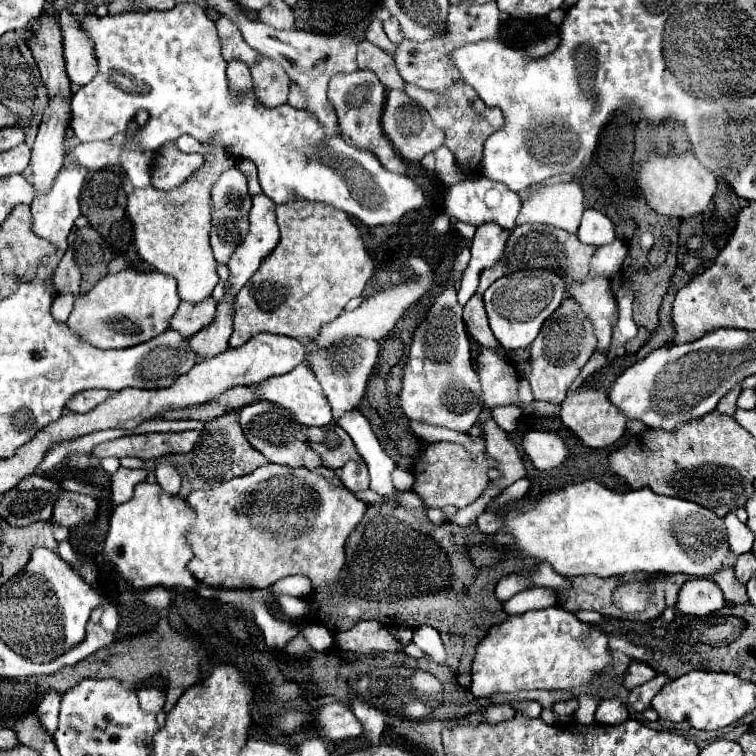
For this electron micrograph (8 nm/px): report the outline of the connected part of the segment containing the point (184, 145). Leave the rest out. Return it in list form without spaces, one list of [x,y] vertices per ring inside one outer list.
[[[182,136],[180,140],[176,140],[176,146],[178,146],[178,150],[182,150],[182,152],[198,152],[198,154],[204,154],[206,156],[206,148],[202,146],[202,142],[198,142],[196,138],[192,138],[192,136]]]

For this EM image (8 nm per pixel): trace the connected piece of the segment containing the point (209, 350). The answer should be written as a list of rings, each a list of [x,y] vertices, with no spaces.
[[[226,292],[224,300],[218,304],[216,320],[208,328],[200,330],[198,334],[194,334],[188,340],[196,358],[200,358],[200,360],[214,358],[214,356],[226,352],[230,348],[228,338],[232,334],[232,304],[234,304],[234,300]]]

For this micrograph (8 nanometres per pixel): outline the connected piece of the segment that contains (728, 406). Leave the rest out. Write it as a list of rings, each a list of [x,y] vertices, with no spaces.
[[[736,384],[736,386],[734,386],[730,392],[728,392],[728,396],[724,396],[724,398],[718,402],[718,406],[716,406],[716,412],[732,416],[732,414],[736,412],[736,400],[738,400],[740,392],[742,392],[742,384]]]

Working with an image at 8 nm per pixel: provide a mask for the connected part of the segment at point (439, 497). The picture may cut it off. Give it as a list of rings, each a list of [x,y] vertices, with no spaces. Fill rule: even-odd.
[[[438,442],[430,444],[418,458],[418,464],[414,466],[414,492],[418,492],[428,508],[442,508],[442,506],[468,506],[478,496],[482,490],[488,486],[488,470],[496,468],[496,462],[488,458],[488,454],[480,454],[478,458],[472,458],[464,446],[452,444],[452,442]]]

